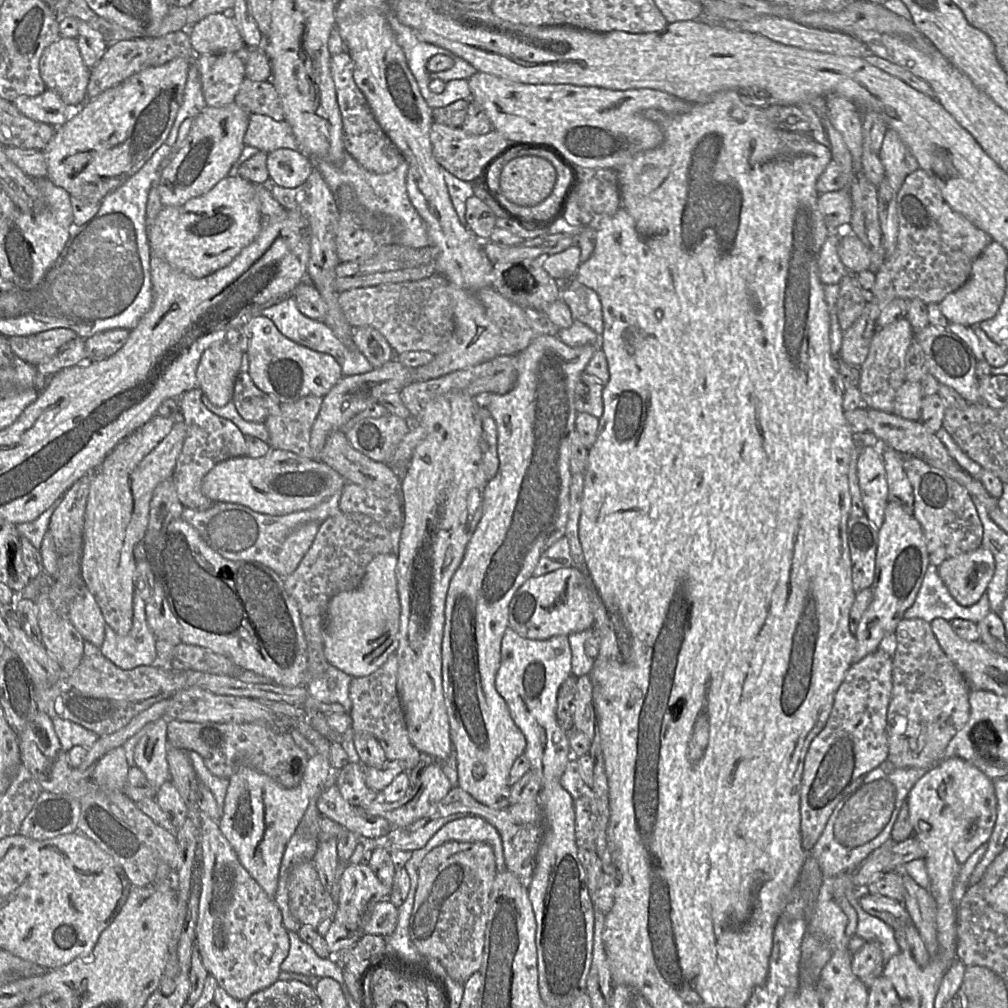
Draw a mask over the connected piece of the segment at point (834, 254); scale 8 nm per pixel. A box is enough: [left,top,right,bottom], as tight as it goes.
[819,233,849,284]

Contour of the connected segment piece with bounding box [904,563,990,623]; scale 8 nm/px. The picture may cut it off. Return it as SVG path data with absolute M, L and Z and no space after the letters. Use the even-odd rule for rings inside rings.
M930 563L916 599L904 613L904 618L919 618L928 623L935 618L943 618L947 621L958 618L977 623L989 612L990 606L986 593L974 605L960 605L940 578L938 566Z

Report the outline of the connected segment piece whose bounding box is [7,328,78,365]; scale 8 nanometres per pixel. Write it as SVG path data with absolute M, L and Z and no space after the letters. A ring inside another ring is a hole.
M56 328L34 335L7 338L15 358L38 365L49 360L63 345L77 337L77 334L70 329Z

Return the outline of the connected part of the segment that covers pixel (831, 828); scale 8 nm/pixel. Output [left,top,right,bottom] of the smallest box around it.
[810,760,929,964]

